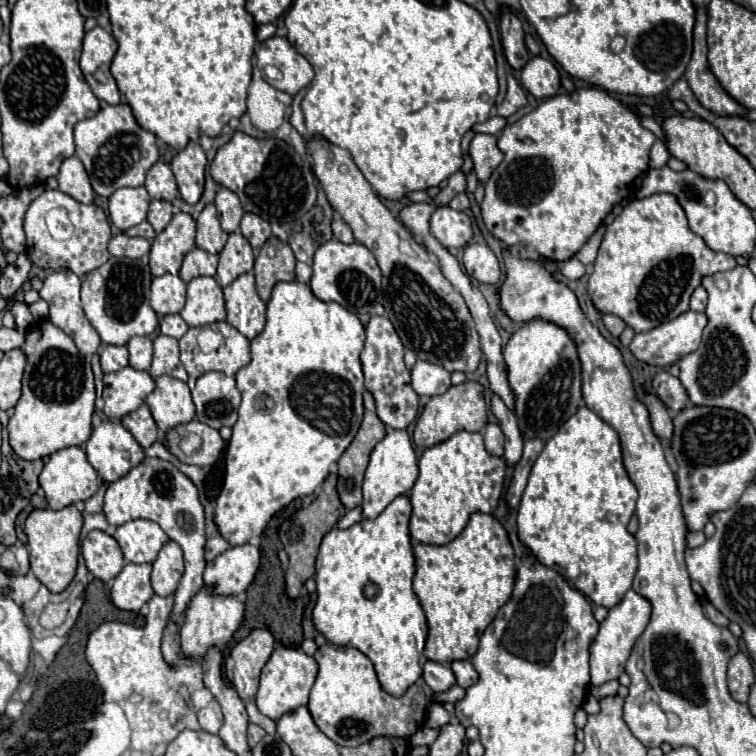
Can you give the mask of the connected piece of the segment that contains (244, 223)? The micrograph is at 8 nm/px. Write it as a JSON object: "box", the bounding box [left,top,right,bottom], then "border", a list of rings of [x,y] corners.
{"box":[241,213,271,247],"border":[[[245,213],[241,219],[241,233],[253,247],[261,247],[271,237],[271,225],[255,213]]]}

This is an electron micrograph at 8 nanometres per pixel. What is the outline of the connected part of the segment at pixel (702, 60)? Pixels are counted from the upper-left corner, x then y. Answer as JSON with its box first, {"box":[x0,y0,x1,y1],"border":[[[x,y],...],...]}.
{"box":[685,7,745,115],"border":[[[697,7],[697,21],[693,29],[693,57],[685,71],[685,79],[703,107],[717,115],[745,115],[745,109],[727,95],[719,85],[707,63],[707,37],[705,37],[707,11]]]}

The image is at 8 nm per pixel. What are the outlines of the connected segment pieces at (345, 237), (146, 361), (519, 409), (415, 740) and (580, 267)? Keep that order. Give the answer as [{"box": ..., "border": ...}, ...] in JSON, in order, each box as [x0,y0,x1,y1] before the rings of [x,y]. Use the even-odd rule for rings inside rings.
[{"box":[331,219,353,243],"border":[[[333,219],[331,221],[331,231],[333,237],[337,237],[341,243],[353,243],[353,231],[347,227],[347,223],[343,219]]]},{"box":[127,337,153,371],"border":[[[131,337],[127,343],[129,349],[129,365],[139,371],[147,371],[151,367],[153,345],[149,337]]]},{"box":[503,319,581,443],"border":[[[535,319],[511,335],[503,349],[503,357],[523,439],[541,439],[547,443],[581,405],[581,363],[575,343],[565,329]]]},{"box":[411,727,439,745],"border":[[[421,727],[413,737],[411,743],[413,745],[431,745],[439,735],[439,729],[429,729],[429,727]]]},{"box":[555,257,585,279],"border":[[[571,257],[567,261],[555,261],[555,265],[567,279],[579,279],[585,275],[585,265],[577,257]]]}]

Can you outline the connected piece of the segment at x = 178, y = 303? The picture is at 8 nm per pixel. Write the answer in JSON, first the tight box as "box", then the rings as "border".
{"box":[151,275,185,315],"border":[[[161,275],[153,277],[151,283],[151,307],[159,315],[179,313],[185,305],[185,283],[177,275]]]}

